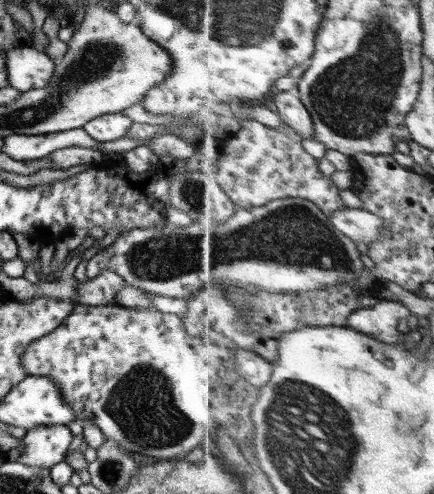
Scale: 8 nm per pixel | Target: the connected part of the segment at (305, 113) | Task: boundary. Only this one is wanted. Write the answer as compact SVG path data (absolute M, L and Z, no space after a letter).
M282 92L275 100L286 123L295 128L304 139L317 138L314 117L301 97L295 96L295 92Z

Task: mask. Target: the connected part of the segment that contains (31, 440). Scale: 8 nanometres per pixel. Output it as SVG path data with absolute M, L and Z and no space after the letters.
M64 424L37 426L27 431L22 446L6 452L6 460L21 462L26 466L52 468L65 460L74 435Z

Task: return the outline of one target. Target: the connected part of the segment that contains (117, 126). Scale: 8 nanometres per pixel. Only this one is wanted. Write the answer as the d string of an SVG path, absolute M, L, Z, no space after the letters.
M108 113L93 118L82 128L98 142L112 142L124 137L132 123L123 113Z

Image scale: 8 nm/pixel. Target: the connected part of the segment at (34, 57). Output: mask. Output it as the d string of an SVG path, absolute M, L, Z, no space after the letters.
M13 46L5 60L8 84L22 92L46 86L55 71L55 61L34 46Z

